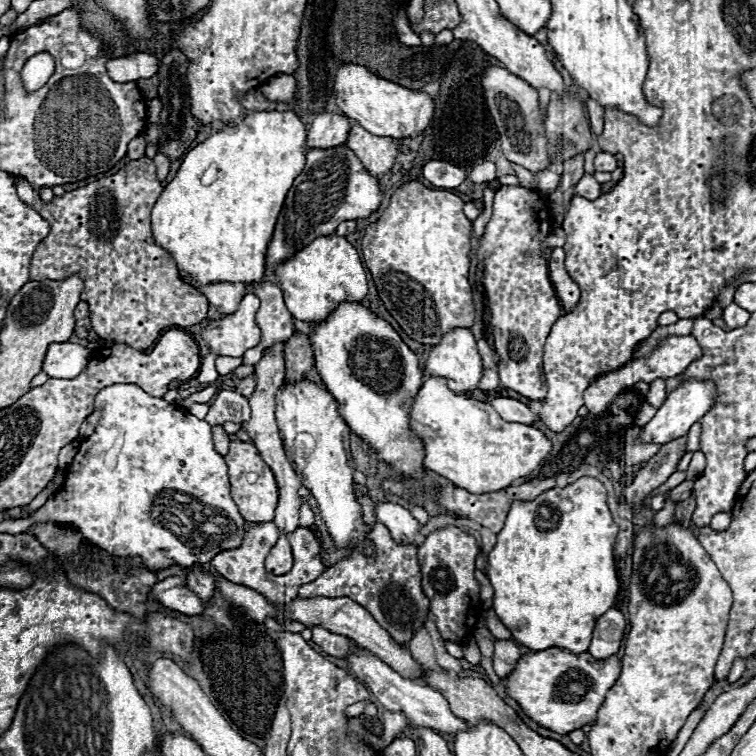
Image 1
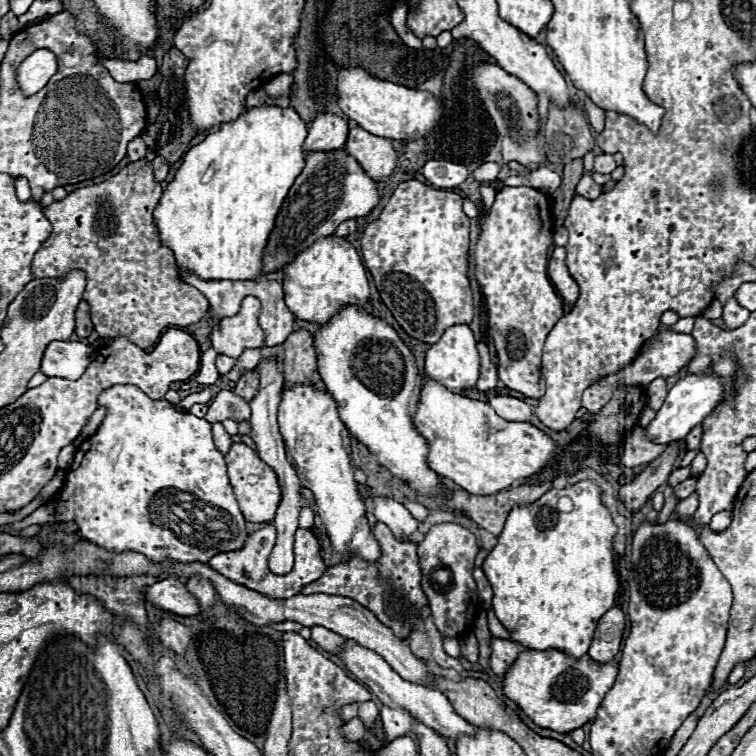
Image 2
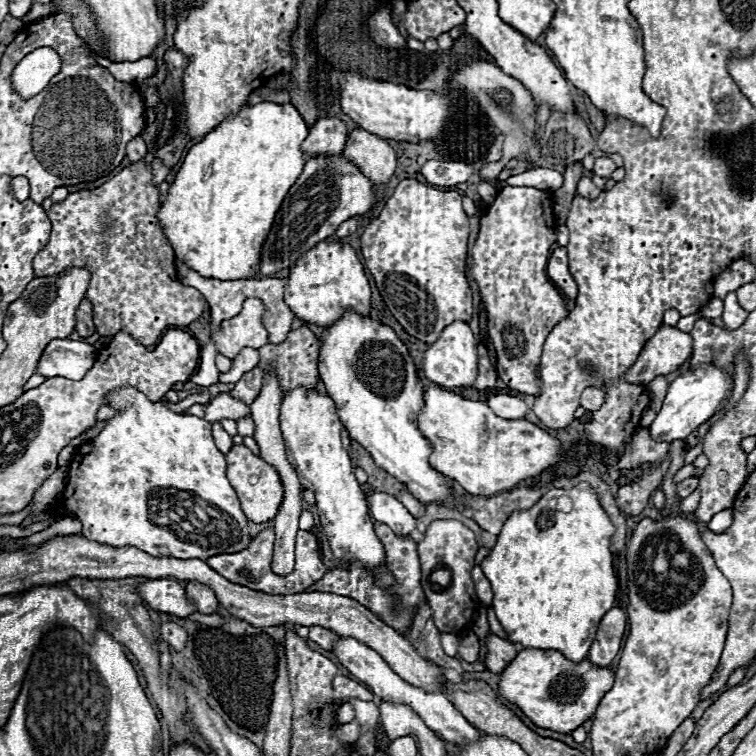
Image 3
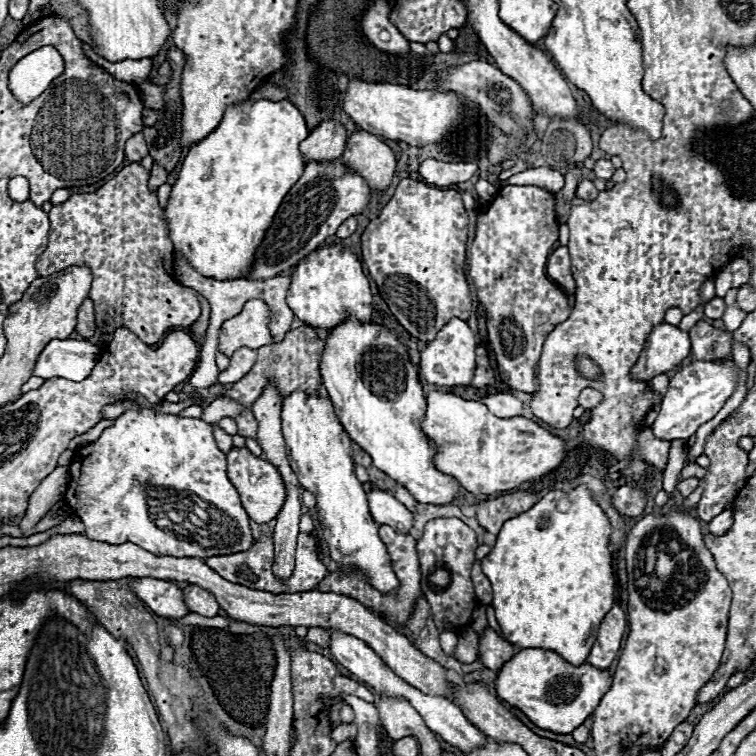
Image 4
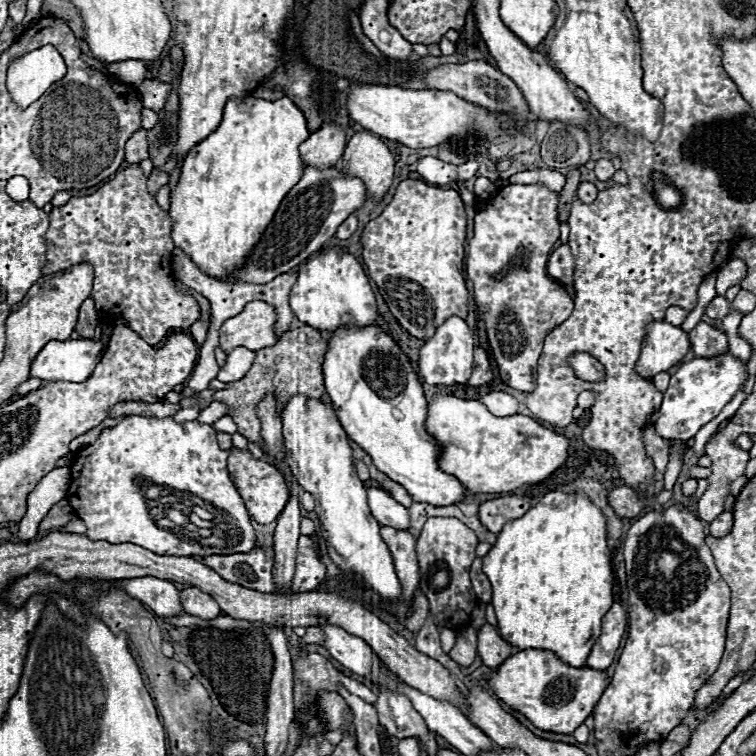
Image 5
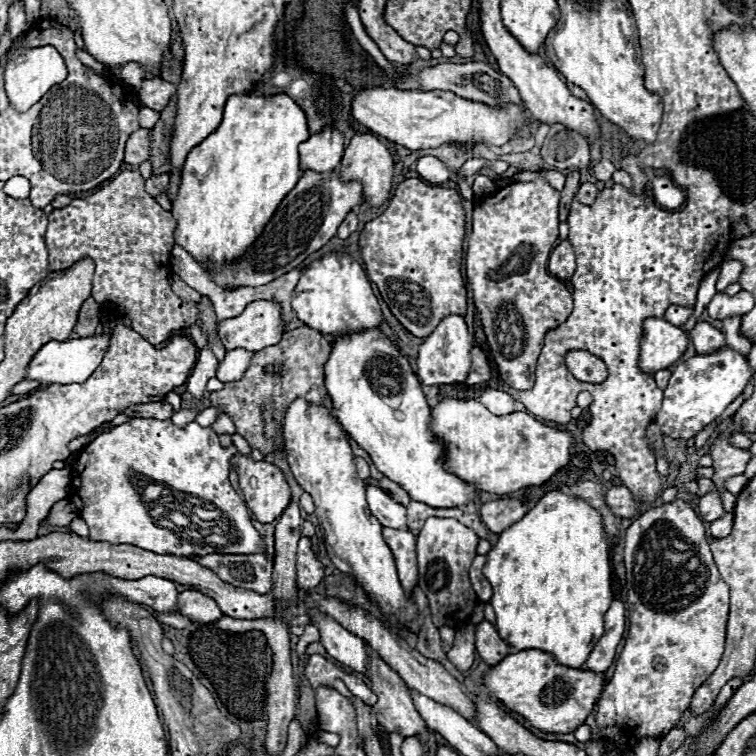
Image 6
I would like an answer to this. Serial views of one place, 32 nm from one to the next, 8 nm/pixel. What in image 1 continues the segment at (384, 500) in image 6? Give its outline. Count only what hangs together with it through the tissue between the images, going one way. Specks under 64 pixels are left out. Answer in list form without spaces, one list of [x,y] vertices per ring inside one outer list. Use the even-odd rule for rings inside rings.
[[[394,502],[378,504],[376,518],[390,530],[392,538],[402,544],[414,544],[414,536],[420,532],[418,520],[406,508]]]

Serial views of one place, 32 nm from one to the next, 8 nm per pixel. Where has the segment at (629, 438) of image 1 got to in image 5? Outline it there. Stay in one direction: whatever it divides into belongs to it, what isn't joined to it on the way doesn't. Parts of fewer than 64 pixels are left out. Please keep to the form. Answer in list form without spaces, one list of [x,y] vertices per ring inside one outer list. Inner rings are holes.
[[[648,426],[642,434],[642,442],[644,442],[644,450],[648,454],[648,458],[654,462],[656,470],[662,474],[666,470],[668,464],[668,442],[660,436],[656,436],[654,426]]]

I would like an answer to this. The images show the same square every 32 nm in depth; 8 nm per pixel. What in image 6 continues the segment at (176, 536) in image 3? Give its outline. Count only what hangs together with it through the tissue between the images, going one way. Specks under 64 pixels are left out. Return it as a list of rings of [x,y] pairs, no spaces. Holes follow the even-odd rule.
[[[130,418],[120,426],[102,430],[92,444],[80,450],[78,462],[72,470],[68,496],[80,518],[88,524],[90,540],[96,542],[134,544],[144,550],[154,550],[154,554],[182,556],[266,552],[266,544],[254,530],[246,504],[228,480],[230,458],[234,454],[236,448],[222,448],[218,434],[210,426],[204,428],[196,422],[188,422],[184,428],[178,428],[172,420]]]

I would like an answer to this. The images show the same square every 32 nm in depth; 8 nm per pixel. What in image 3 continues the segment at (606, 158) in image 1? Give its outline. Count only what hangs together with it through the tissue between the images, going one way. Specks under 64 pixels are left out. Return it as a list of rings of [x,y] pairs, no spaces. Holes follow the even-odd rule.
[[[602,156],[602,158],[596,158],[592,172],[598,174],[598,176],[606,176],[606,178],[608,178],[614,170],[616,170],[616,166],[614,166],[612,158],[610,158],[610,156]]]

